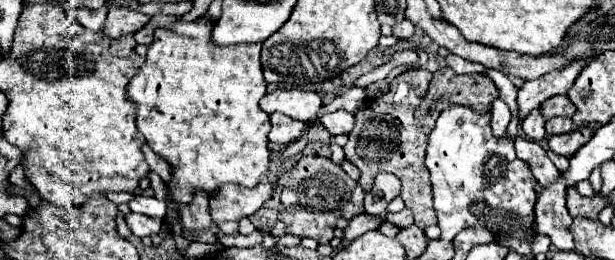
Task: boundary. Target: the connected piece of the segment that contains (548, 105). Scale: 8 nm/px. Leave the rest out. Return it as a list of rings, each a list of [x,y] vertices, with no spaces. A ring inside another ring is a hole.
[[[555,96],[555,98],[549,98],[541,104],[541,110],[545,114],[545,118],[555,118],[555,116],[573,116],[575,114],[575,106],[573,102],[567,98],[567,96]]]

